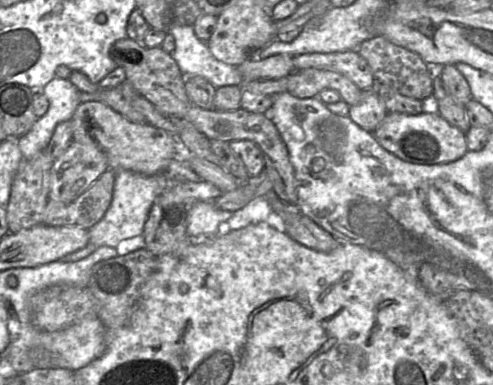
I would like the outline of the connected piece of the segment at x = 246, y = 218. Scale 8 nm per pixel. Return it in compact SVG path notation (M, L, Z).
M265 195L254 198L243 208L237 210L234 215L226 221L225 226L220 226L220 231L217 233L218 235L224 235L230 231L260 222L266 222L274 226L278 231L284 232L284 220L273 211Z

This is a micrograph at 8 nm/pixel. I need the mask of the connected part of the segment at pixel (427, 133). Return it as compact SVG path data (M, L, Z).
M388 112L373 132L380 145L402 160L417 164L440 164L455 161L468 151L466 133L450 124L439 113L408 115Z

